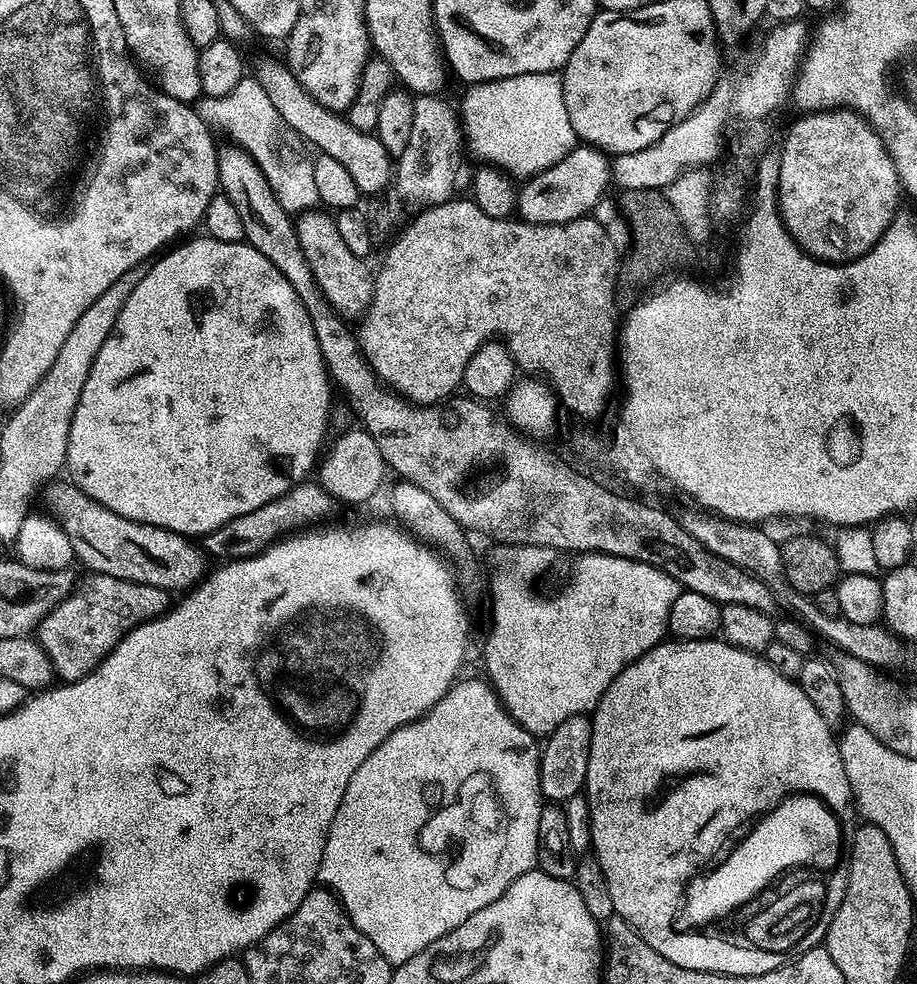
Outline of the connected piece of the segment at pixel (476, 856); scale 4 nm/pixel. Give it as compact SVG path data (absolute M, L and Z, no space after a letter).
M460 678L423 716L394 729L358 766L358 770L354 770L324 839L318 880L321 885L336 893L348 917L352 919L352 925L366 934L370 942L374 942L376 949L388 959L389 964L405 964L407 960L414 958L414 954L430 946L430 942L442 938L442 934L454 930L454 926L462 926L462 922L466 922L470 914L482 910L482 906L490 906L490 902L494 902L508 889L510 882L537 867L538 818L542 807L540 753L537 737L531 736L511 716L487 679Z

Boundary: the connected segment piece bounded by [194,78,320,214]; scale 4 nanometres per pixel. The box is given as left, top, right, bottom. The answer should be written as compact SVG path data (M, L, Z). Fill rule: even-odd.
M245 78L225 96L201 95L195 101L194 107L205 122L210 126L221 124L236 138L235 143L253 156L256 165L263 170L264 177L270 182L278 202L282 202L285 212L298 214L320 204L311 163L291 164L290 161L280 157L280 152L276 149L276 127L280 128L282 124L280 116L256 79Z

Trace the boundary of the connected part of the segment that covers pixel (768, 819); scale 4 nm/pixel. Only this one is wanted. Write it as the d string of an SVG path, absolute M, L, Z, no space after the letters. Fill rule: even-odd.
M785 796L771 812L759 817L752 827L747 829L748 837L728 857L725 855L715 867L708 870L713 872L705 871L695 877L696 904L690 905L688 912L698 923L712 924L730 915L735 908L750 903L764 887L767 889L775 885L783 877L780 876L783 872L814 868L832 870L842 860L840 821L816 796Z

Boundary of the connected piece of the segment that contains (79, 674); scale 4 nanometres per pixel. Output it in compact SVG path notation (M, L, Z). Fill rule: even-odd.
M99 574L87 578L85 584L83 581L61 604L54 606L46 618L42 618L40 627L34 632L35 639L50 658L53 673L64 682L81 680L90 674L126 633L155 616L164 615L170 607L170 594L158 586Z

